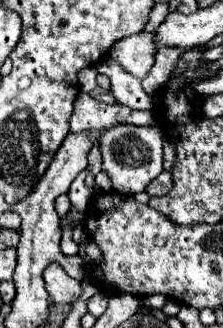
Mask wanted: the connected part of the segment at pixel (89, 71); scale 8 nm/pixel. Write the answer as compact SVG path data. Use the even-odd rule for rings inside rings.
M85 67L85 69L81 69L81 73L79 73L79 89L81 89L83 93L91 93L91 91L97 87L95 77L97 77L97 69L95 69L95 67Z

